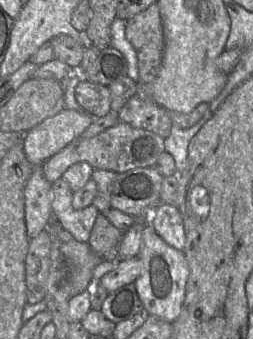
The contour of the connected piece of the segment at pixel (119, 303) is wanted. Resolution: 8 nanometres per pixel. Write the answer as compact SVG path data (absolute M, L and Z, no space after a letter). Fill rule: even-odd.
M134 284L108 293L101 312L114 323L119 323L145 311Z

